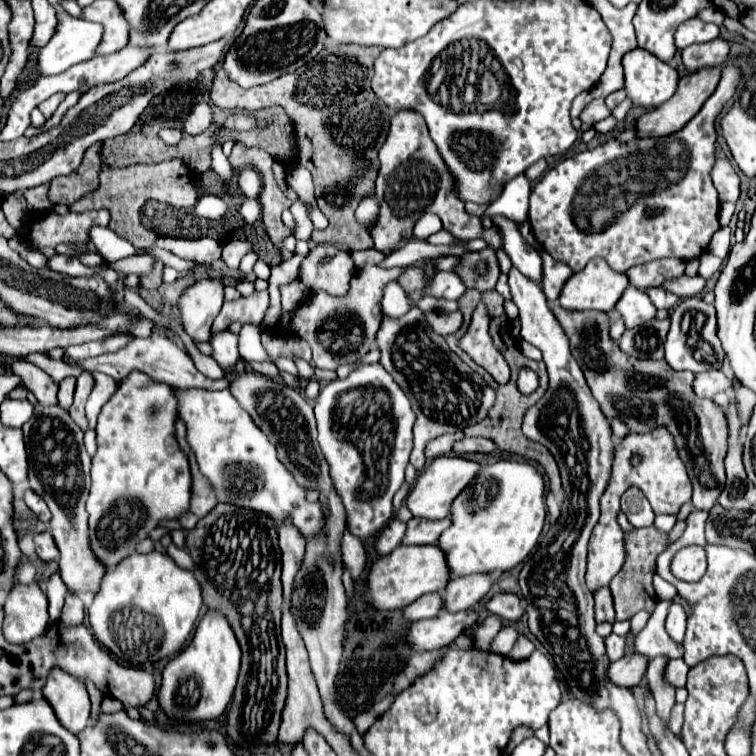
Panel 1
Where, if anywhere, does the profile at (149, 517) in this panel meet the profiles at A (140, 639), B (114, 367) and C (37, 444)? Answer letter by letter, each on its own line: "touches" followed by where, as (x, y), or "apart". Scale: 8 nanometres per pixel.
A: touches (121, 560)
B: touches (149, 376)
C: touches (87, 518)

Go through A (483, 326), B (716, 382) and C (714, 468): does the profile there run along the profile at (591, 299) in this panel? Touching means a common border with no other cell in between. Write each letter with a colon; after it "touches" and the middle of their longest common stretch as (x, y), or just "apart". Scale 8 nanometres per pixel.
A: apart
B: apart
C: touches (582, 310)

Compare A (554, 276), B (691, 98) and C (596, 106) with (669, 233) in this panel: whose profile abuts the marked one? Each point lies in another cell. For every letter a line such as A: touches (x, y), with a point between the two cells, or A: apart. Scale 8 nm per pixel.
A: touches (558, 260)
B: touches (691, 117)
C: apart

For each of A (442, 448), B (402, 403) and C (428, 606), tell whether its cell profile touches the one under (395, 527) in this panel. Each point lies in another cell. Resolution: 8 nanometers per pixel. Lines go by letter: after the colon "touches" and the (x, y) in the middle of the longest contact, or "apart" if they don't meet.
A: apart
B: touches (382, 528)
C: apart

